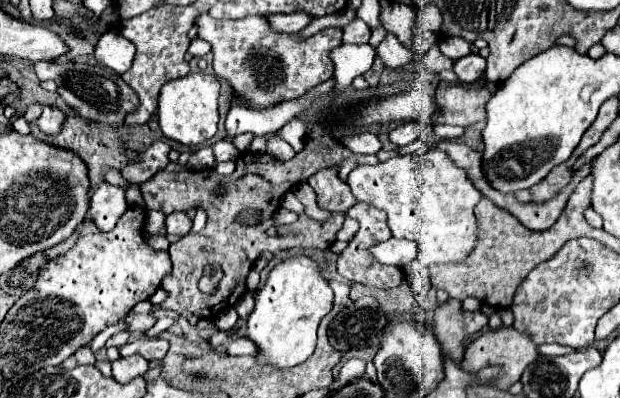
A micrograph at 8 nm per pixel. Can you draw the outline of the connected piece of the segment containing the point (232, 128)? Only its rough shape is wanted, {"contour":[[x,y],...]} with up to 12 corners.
{"contour":[[335,79],[297,100],[279,102],[259,112],[233,106],[227,134],[253,136],[275,132],[301,116],[318,97],[331,92]]}

